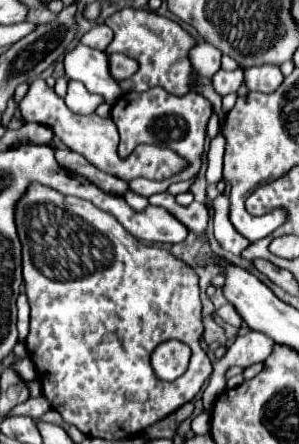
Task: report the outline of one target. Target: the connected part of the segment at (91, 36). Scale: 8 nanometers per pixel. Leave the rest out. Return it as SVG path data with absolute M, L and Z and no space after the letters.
M97 24L81 38L81 44L89 46L89 48L105 50L111 40L113 40L113 30L107 24Z

